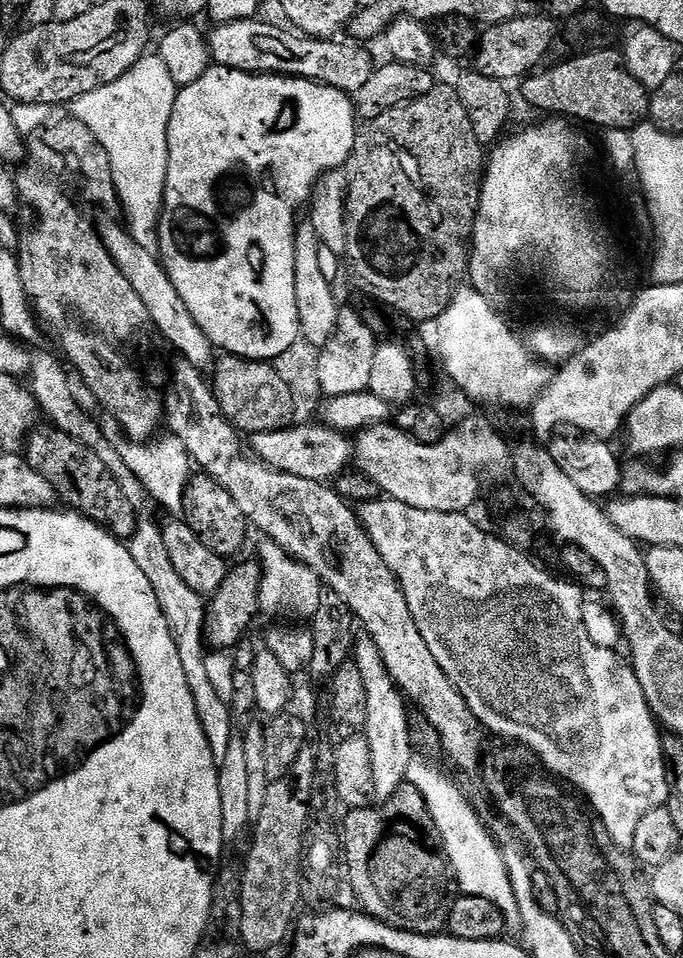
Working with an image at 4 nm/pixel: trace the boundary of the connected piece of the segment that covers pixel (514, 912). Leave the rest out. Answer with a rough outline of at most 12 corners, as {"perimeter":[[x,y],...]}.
{"perimeter":[[410,762],[456,871],[459,891],[494,902],[505,925],[520,911],[504,853],[459,788]]}

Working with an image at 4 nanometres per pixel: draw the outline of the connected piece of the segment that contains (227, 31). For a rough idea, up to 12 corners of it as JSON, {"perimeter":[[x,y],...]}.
{"perimeter":[[261,18],[215,25],[213,65],[362,90],[367,47]]}

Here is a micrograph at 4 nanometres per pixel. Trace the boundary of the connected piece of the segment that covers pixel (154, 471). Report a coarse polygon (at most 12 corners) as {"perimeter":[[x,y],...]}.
{"perimeter":[[118,421],[105,438],[168,514],[183,513],[194,461],[171,434],[126,442]]}

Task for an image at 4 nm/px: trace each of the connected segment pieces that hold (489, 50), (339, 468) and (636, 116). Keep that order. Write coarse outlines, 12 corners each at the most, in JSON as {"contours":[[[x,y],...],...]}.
{"contours":[[[517,15],[485,27],[474,53],[486,78],[520,82],[545,63],[557,21]],[[323,422],[253,432],[251,455],[319,484],[353,463],[353,441]],[[608,60],[545,67],[530,107],[603,130],[649,119],[649,89]]]}

